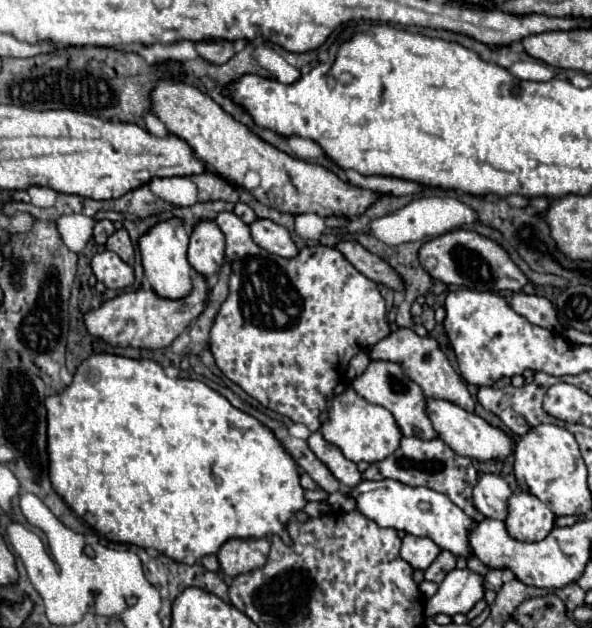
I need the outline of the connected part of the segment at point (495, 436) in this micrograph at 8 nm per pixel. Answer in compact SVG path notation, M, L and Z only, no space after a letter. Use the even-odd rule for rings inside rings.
M426 399L426 413L432 421L434 431L438 433L438 437L456 453L472 457L472 459L480 459L480 461L490 461L490 459L506 459L512 451L514 441L500 429L488 425L484 419L480 419L474 413L464 411L462 407L458 407L456 403L450 403L446 399Z

